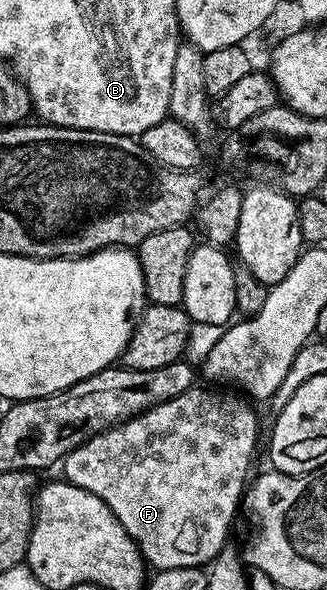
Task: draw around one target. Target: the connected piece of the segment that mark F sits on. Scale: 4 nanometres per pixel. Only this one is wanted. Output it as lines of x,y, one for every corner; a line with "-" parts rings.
193,386
185,394
173,398
164,404
158,404
148,408
145,412
124,420
122,424
117,424
105,432
99,432
96,436
90,436
81,446
77,446
69,455
63,457
61,469
65,475
66,483
76,484
81,490
89,490
89,494
97,494
105,506
117,518
123,529
127,531
129,538
133,540
144,561
148,565
152,564
152,569
162,570
164,568
198,568
207,566
224,547
228,545
227,534
231,530
231,519
235,516
235,511
240,511
241,501
245,496
245,485
248,483
249,475
247,471
251,468
251,455
255,452
255,443
259,440
259,420
255,417
255,412
250,408
242,395
232,394
227,390
215,390
210,392
207,388

